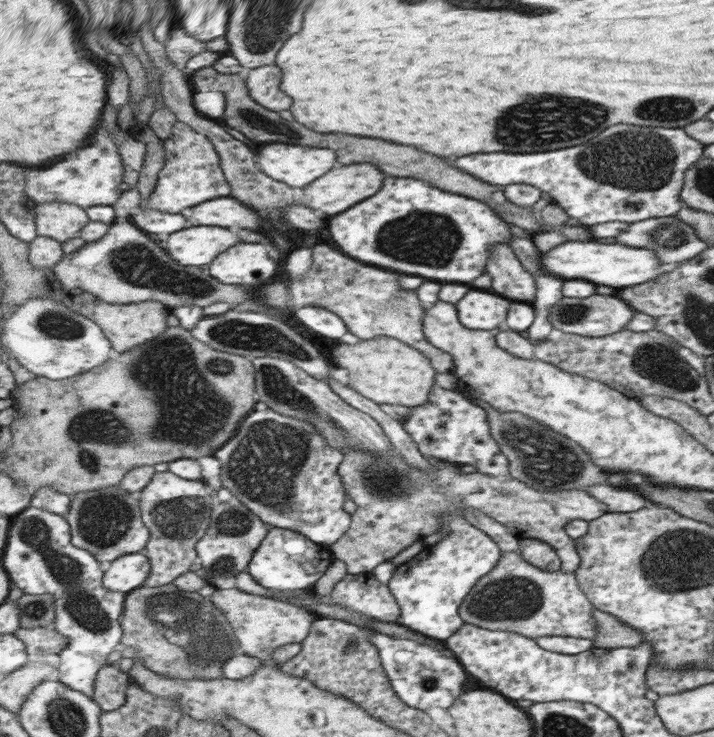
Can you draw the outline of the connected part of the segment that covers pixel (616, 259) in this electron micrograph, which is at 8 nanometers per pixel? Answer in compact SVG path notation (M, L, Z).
M597 240L565 241L560 244L560 246L548 250L548 252L540 252L540 254L538 254L538 264L540 264L540 268L542 268L544 272L554 274L554 276L560 276L560 278L566 278L568 280L570 280L570 278L588 280L588 282L592 282L595 285L611 286L617 290L624 287L639 285L648 282L648 280L655 279L660 275L668 274L660 273L662 261L658 261L658 257L656 257L654 250L649 250L649 248L630 248L629 246L618 243L598 243Z

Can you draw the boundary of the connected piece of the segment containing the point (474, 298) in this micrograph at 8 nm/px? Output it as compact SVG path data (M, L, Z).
M470 290L460 302L458 312L462 312L462 324L470 330L494 331L506 320L510 300L482 292L482 290Z

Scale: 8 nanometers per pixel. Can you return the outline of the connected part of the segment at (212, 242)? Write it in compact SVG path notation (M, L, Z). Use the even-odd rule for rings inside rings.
M193 226L175 233L163 243L179 264L188 267L210 265L218 254L235 244L240 244L240 230L220 226Z

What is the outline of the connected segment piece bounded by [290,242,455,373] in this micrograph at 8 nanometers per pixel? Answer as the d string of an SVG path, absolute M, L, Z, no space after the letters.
M326 242L313 246L312 260L310 270L302 278L292 280L290 284L293 306L295 308L304 306L325 308L337 314L344 321L347 330L360 340L374 340L376 336L390 336L390 338L396 338L396 340L409 344L411 347L425 353L426 357L433 360L434 368L439 373L454 370L453 356L450 356L448 352L445 353L436 345L430 344L424 337L422 321L425 310L422 308L422 303L417 292L415 290L402 290L398 286L398 280L396 280L394 271L388 272L388 270L382 270L382 268L376 268L376 266L366 266L365 263L355 260L353 257L348 257L342 251L334 250Z

